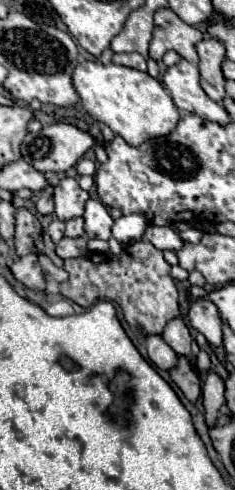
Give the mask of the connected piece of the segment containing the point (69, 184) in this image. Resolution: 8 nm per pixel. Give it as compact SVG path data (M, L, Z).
M63 178L55 186L55 214L59 220L71 220L77 216L83 216L85 202L89 200L89 194L81 190L75 178Z

